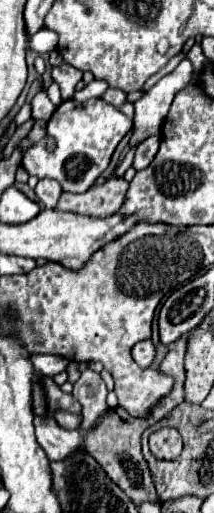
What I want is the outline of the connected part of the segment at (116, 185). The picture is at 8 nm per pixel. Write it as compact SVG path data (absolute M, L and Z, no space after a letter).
M108 179L104 185L94 185L84 195L62 193L56 209L72 211L88 217L108 217L114 209L120 209L126 197L128 183L124 179Z

